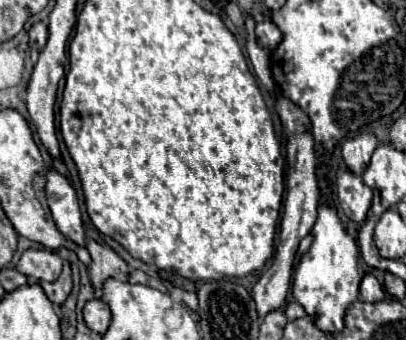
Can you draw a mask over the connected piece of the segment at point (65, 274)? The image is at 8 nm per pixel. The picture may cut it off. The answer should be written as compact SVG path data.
M68 259L64 261L64 271L62 271L62 275L56 281L52 281L52 283L42 281L40 285L42 285L42 289L46 291L46 295L48 295L48 299L52 303L56 303L56 305L64 303L66 297L70 295L70 291L72 291L72 271L70 271Z

